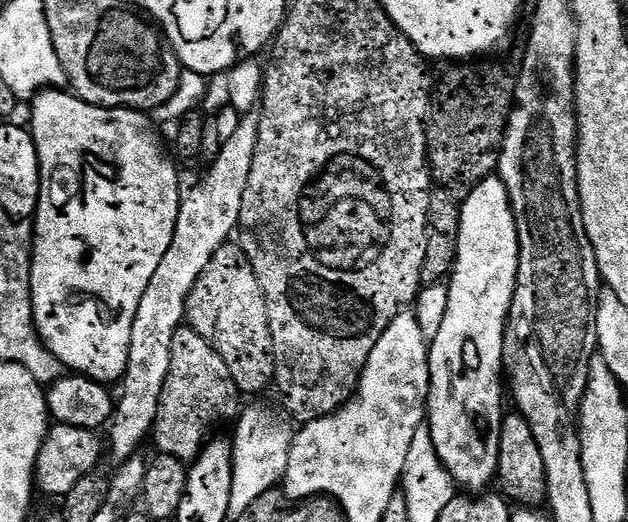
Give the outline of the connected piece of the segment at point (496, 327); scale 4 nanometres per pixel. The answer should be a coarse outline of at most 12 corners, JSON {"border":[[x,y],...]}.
{"border":[[462,198],[425,425],[456,486],[499,472],[519,228]]}

